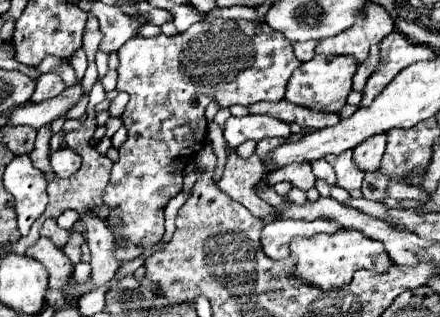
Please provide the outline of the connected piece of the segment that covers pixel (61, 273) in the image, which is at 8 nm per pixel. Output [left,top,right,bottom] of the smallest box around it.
[26,237,74,291]

